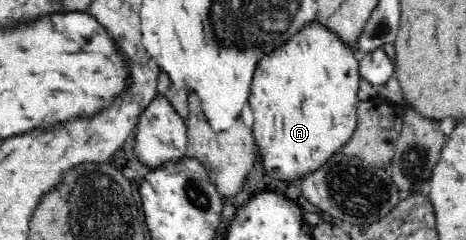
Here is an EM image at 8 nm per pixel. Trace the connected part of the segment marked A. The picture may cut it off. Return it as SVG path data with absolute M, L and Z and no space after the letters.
M317 19L305 23L283 45L259 58L248 100L254 115L253 137L271 177L295 182L301 174L324 164L332 153L342 151L342 145L351 137L356 126L356 107L360 101L356 93L361 85L358 58L355 48Z

